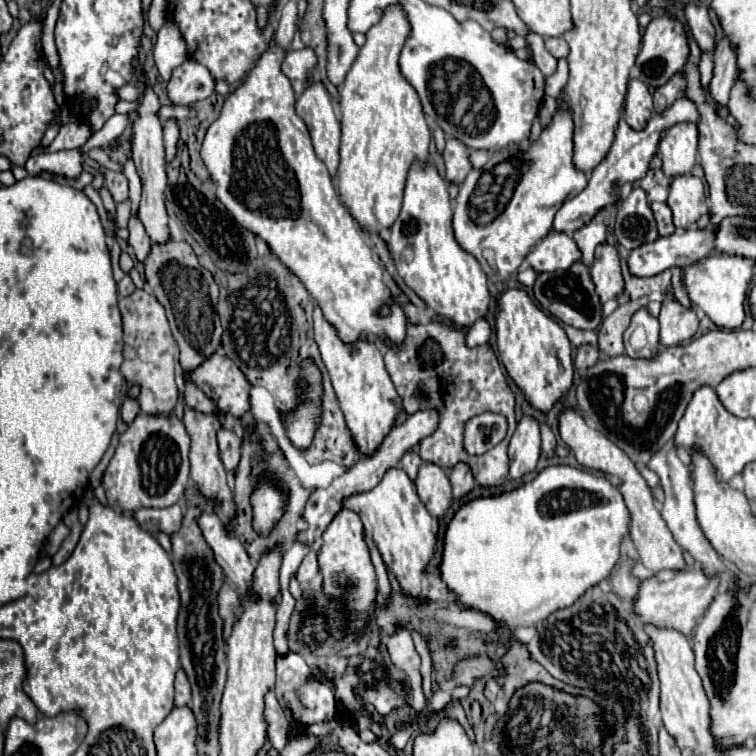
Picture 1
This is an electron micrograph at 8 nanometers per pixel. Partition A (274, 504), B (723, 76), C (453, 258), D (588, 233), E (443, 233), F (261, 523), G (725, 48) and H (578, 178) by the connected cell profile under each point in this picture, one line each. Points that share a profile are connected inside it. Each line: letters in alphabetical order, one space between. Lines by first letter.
A F
B G
C E
D
H

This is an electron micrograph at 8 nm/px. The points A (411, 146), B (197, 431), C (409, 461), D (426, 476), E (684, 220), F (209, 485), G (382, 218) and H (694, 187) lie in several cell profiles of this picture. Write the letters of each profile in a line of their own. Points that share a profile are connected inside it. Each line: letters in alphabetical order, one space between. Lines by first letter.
A G
B F
C
D
E H

